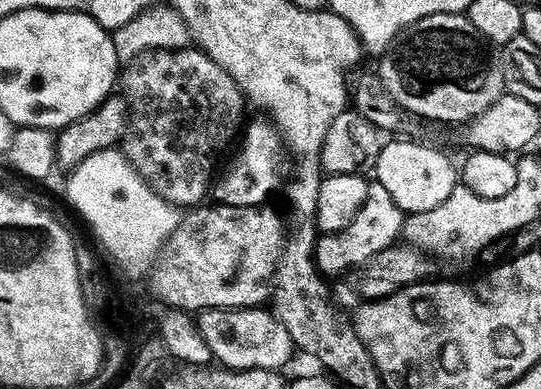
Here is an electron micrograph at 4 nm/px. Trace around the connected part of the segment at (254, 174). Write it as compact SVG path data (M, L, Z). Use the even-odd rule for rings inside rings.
M267 119L254 120L245 125L237 152L229 162L226 170L217 177L212 188L212 198L217 205L227 208L259 207L263 205L268 194L281 185L284 175L282 168L285 162L286 150L282 138ZM249 124L249 125L248 125ZM242 140L242 142L241 142Z

